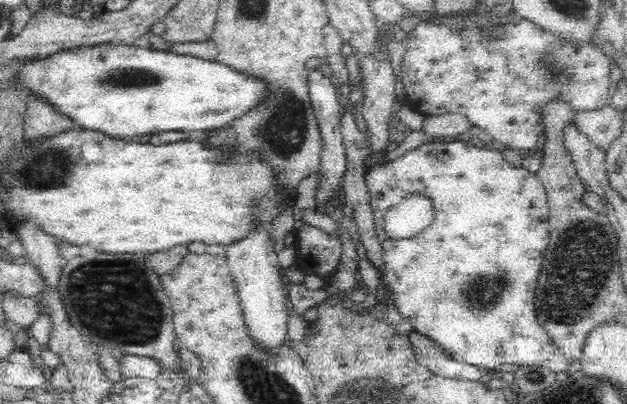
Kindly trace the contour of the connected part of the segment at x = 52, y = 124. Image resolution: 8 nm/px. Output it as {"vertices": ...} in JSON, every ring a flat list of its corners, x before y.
{"vertices":[[30,100,27,102,27,114,24,117,25,137,40,137,48,133,58,133,72,128,74,123,70,118,58,115,56,110,48,108,46,104]]}

